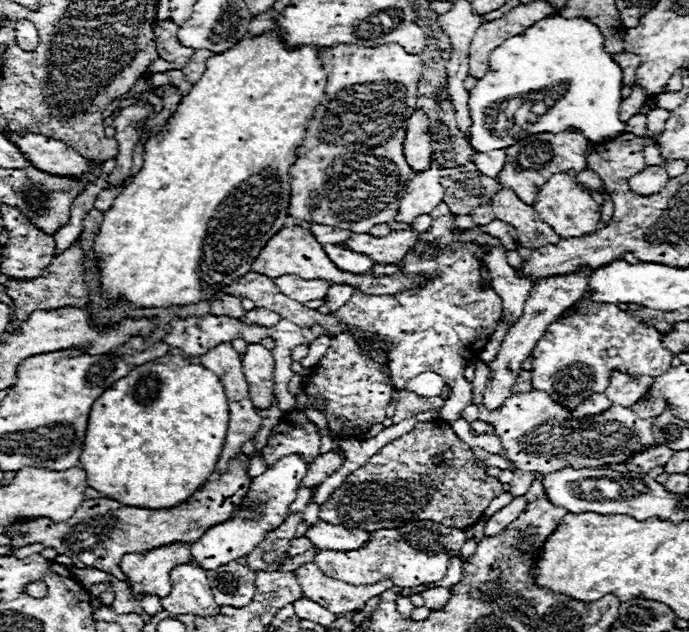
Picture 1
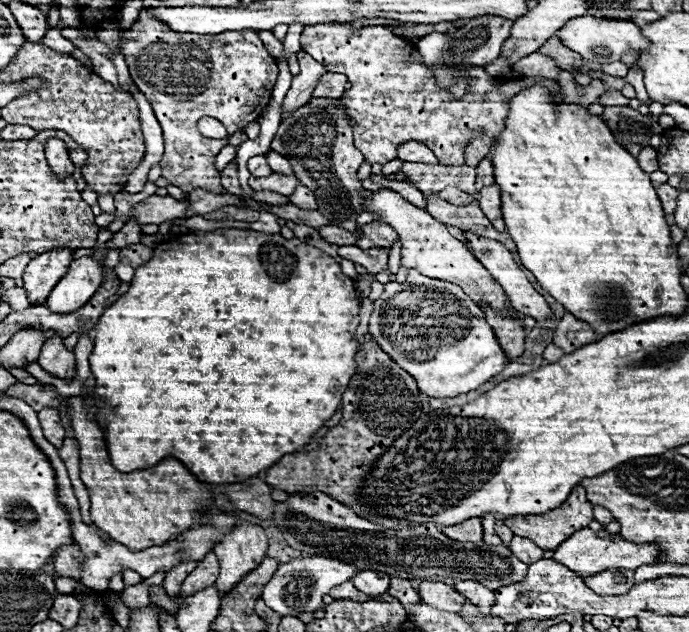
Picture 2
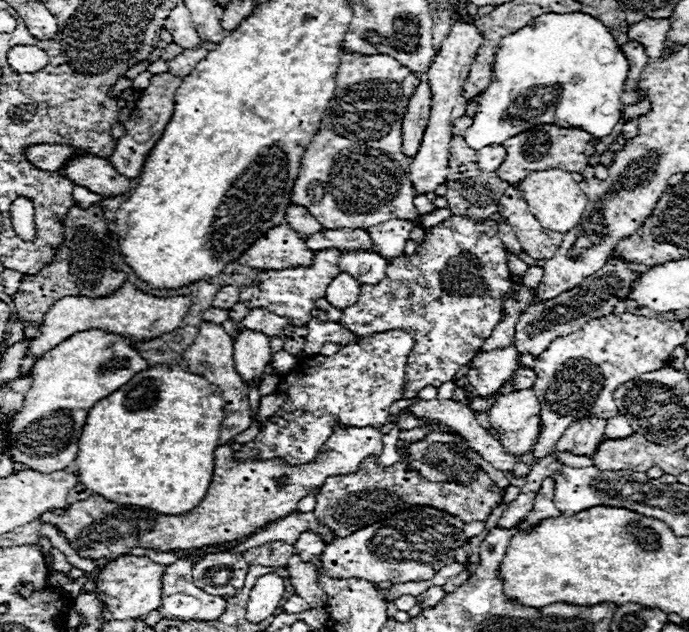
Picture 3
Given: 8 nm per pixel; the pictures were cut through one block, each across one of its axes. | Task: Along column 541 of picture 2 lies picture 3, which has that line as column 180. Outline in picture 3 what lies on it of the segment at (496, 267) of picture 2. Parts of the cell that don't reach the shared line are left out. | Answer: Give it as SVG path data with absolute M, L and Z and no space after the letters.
M126 282L118 294L110 294L110 298L74 298L66 296L60 298L48 312L42 324L42 330L36 338L30 340L28 356L36 354L42 356L62 340L70 338L76 332L90 330L90 328L102 328L106 332L122 334L130 338L132 342L144 342L158 338L166 332L172 332L180 326L182 318L192 308L192 296L152 296L136 288L132 282Z

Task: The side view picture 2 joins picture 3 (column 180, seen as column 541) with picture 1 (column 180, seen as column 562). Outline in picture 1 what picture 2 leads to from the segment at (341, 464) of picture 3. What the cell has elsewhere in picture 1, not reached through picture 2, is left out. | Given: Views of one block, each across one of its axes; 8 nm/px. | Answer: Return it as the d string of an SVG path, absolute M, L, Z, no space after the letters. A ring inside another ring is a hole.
M240 454L230 464L230 470L226 474L218 474L218 472L210 474L204 486L198 488L198 492L194 492L186 500L188 504L178 504L166 510L164 508L150 510L138 506L124 506L112 498L86 500L78 508L78 514L74 514L74 518L66 522L52 522L50 518L20 520L6 532L6 536L10 538L12 548L42 544L44 548L54 548L58 554L72 558L72 564L76 568L98 568L102 572L116 576L118 580L126 580L126 574L120 568L120 560L124 554L141 553L170 542L184 542L184 544L196 542L210 526L216 526L234 514L234 510L240 506L242 498L246 496L250 482L252 478L248 476L248 456ZM84 550L96 556L96 562L92 566L80 562L80 554Z

